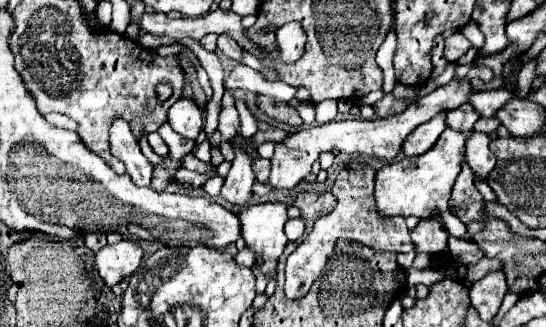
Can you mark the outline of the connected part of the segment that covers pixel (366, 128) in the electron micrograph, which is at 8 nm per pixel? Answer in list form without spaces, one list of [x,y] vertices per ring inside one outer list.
[[[452,80],[446,86],[436,88],[434,92],[414,100],[408,104],[408,108],[400,114],[394,116],[386,116],[386,118],[376,118],[376,120],[342,120],[342,122],[328,122],[324,126],[312,126],[312,128],[302,128],[298,132],[294,132],[292,136],[288,136],[284,142],[276,144],[274,156],[272,156],[272,172],[270,172],[270,186],[278,188],[278,190],[292,190],[304,176],[310,174],[312,164],[318,160],[320,152],[328,150],[328,152],[360,152],[360,154],[368,154],[368,156],[376,156],[380,160],[392,160],[400,154],[402,150],[402,142],[406,140],[406,136],[420,124],[428,122],[430,118],[434,118],[438,112],[442,110],[452,110],[462,106],[464,102],[468,102],[468,94],[470,94],[470,84],[468,80]]]

